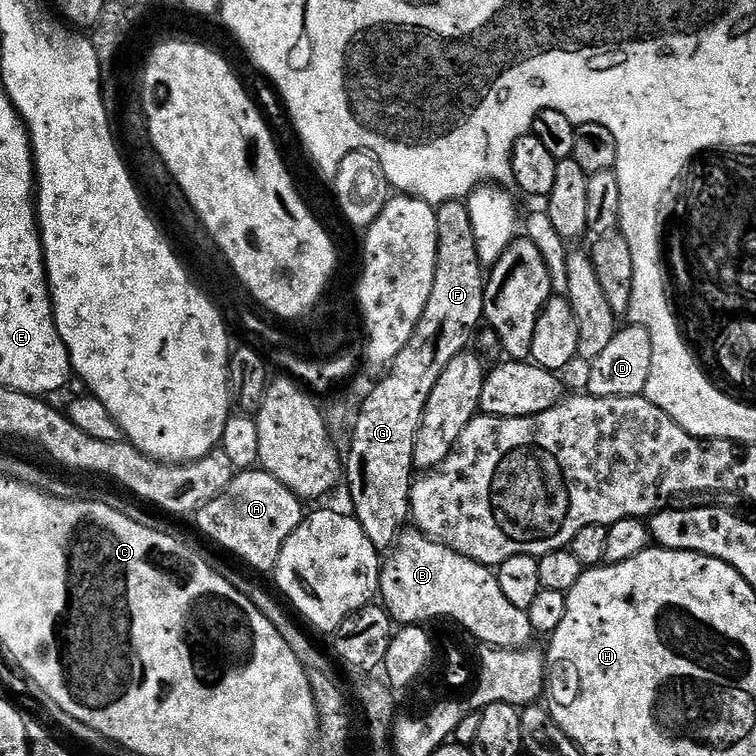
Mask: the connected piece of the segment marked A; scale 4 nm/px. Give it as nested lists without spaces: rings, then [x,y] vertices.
[[[240,470],[233,475],[221,496],[202,505],[194,520],[214,543],[225,548],[225,553],[233,552],[237,561],[245,560],[250,567],[271,573],[286,538],[294,534],[305,515],[306,508],[300,497],[282,486],[278,478],[263,470]]]

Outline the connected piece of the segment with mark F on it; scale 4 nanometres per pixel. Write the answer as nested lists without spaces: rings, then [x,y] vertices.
[[[451,200],[436,208],[438,218],[438,262],[434,290],[417,328],[471,328],[477,331],[484,320],[486,272],[476,250],[476,239],[464,200]]]

